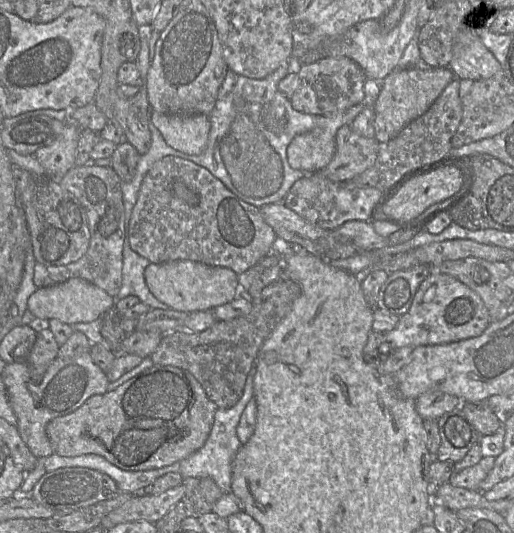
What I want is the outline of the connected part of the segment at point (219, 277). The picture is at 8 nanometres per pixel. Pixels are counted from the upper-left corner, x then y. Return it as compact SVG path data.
M190 260L149 264L144 279L151 293L170 309L192 313L213 309L235 299L238 274L227 267L210 266Z

